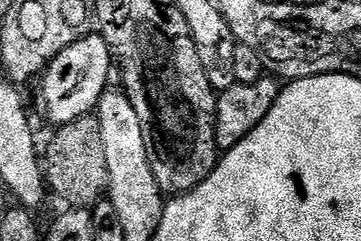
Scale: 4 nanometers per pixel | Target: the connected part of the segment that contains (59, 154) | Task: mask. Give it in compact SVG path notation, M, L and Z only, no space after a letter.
M95 115L74 118L74 122L66 122L55 129L48 149L42 152L42 167L47 187L56 196L61 196L65 205L74 208L91 209L92 205L108 196L110 182L110 166L106 166L106 150L102 146L102 126Z

